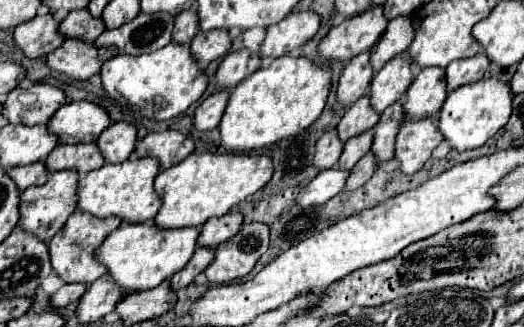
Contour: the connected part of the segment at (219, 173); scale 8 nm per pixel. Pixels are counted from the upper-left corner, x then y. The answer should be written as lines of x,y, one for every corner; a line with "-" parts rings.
192,153
184,161
172,165
154,181
156,193
162,197
162,209
154,223
164,229
204,225
212,217
226,215
234,205
254,195
272,179
272,159
268,155
238,155
238,153

